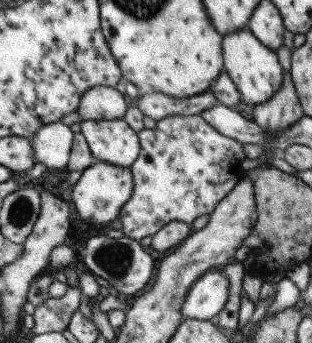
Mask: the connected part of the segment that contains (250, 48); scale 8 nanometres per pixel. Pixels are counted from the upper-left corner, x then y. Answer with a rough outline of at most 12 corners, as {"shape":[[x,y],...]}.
{"shape":[[246,26],[224,34],[225,73],[249,107],[281,86],[275,51]]}

